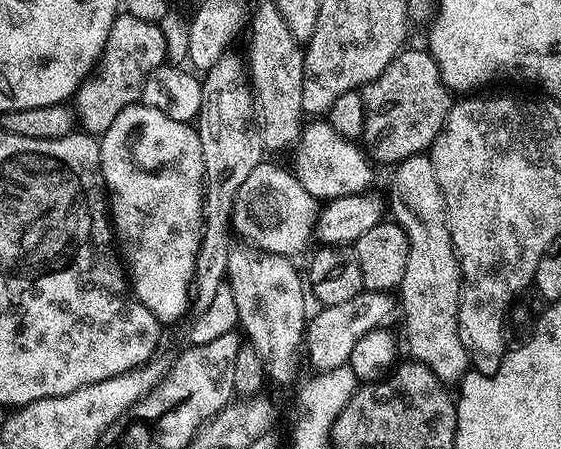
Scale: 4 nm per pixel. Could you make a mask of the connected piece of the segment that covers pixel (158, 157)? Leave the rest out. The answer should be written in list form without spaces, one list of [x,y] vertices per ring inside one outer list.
[[[134,104],[127,106],[118,114],[110,128],[99,139],[100,167],[103,170],[105,187],[109,193],[109,213],[113,224],[118,246],[130,273],[130,282],[134,296],[162,324],[180,319],[190,308],[190,293],[193,270],[196,267],[196,254],[200,250],[200,240],[203,234],[203,183],[205,165],[202,161],[202,146],[199,131],[191,124],[172,120],[164,112],[158,112],[152,106]]]

